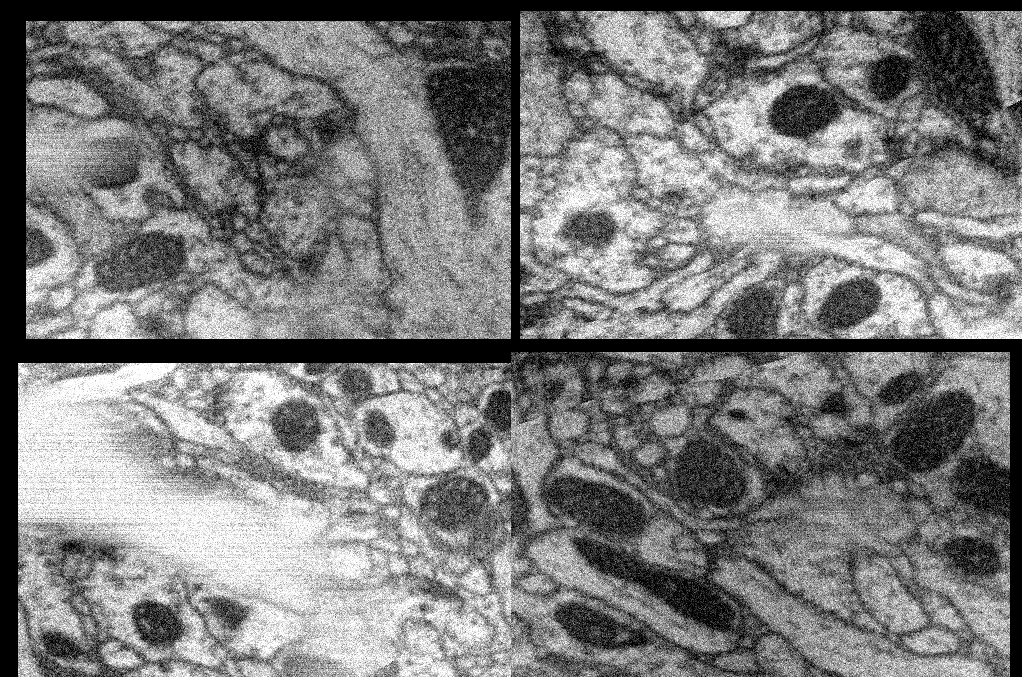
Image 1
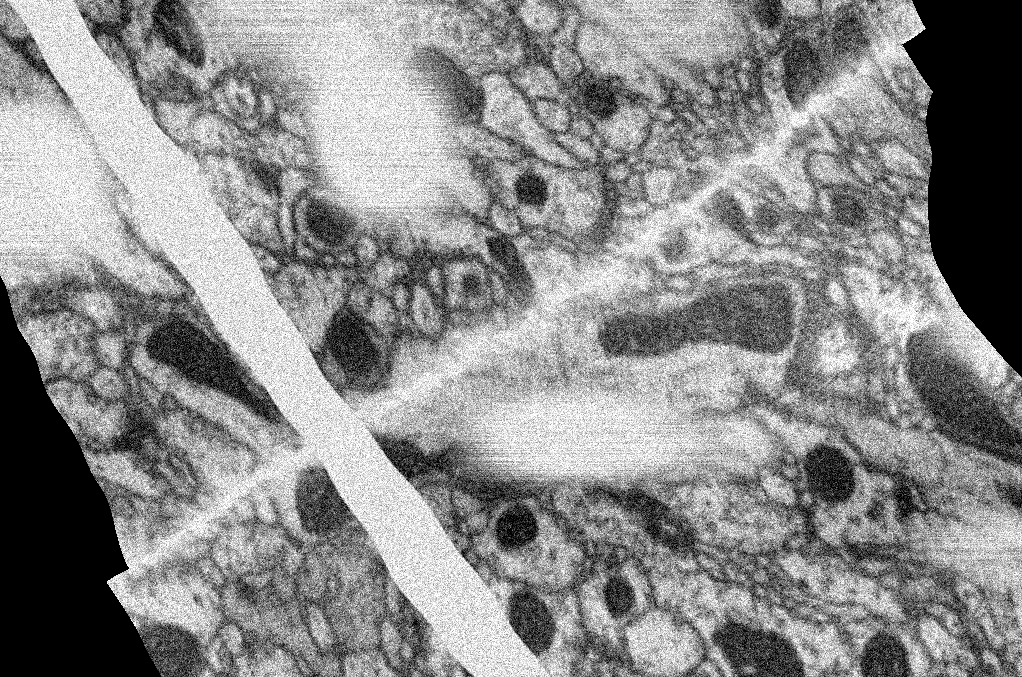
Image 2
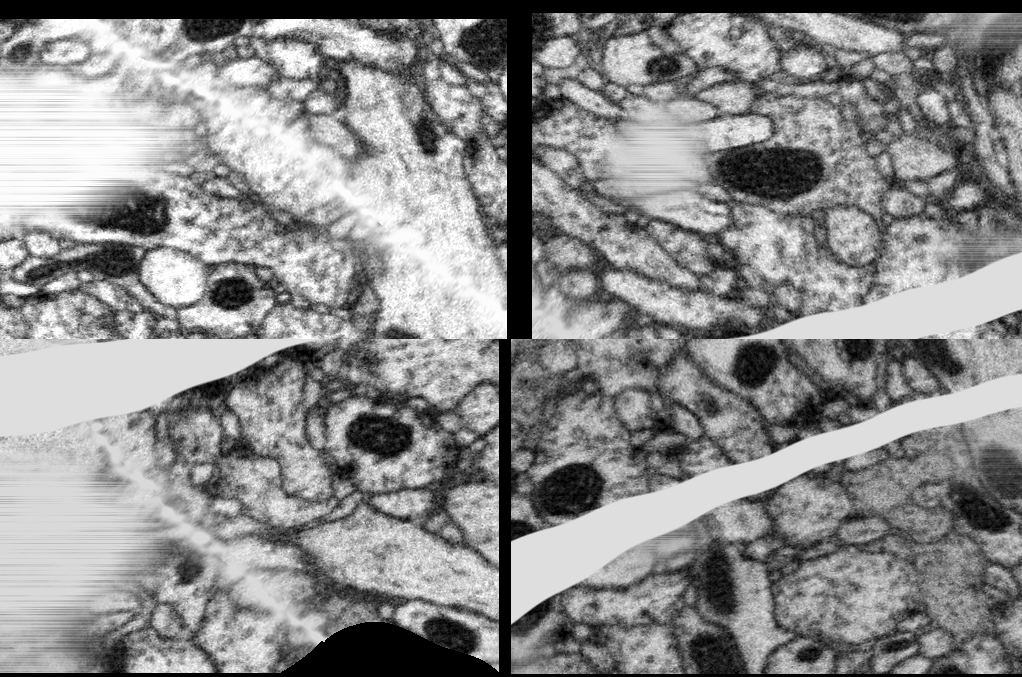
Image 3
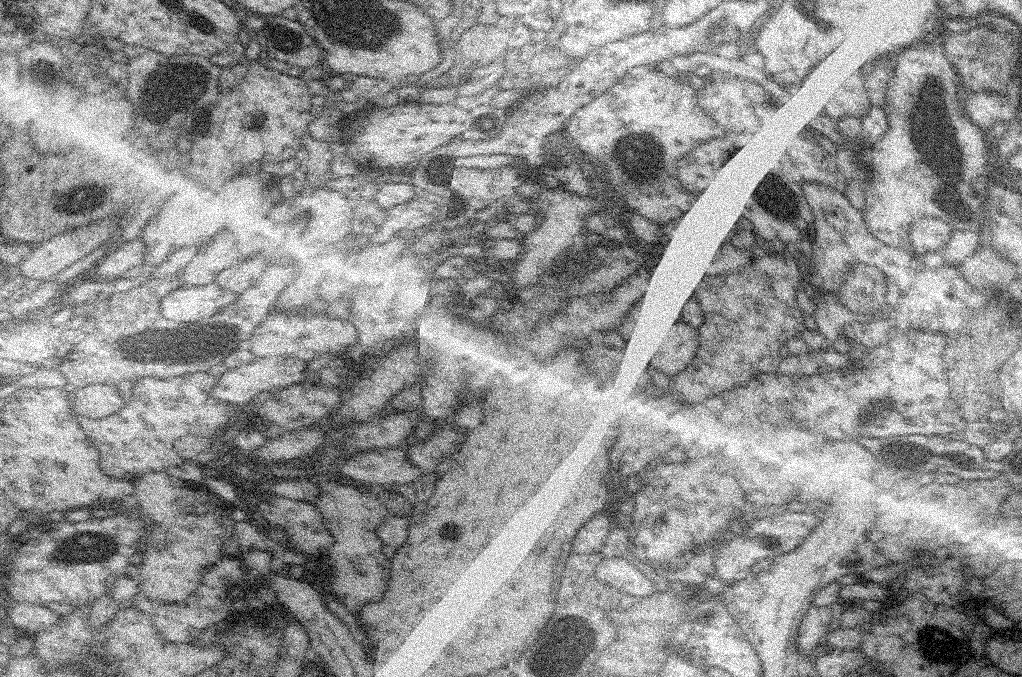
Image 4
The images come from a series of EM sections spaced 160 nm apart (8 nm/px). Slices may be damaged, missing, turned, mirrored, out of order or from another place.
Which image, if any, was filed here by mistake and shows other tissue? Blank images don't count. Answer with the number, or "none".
none

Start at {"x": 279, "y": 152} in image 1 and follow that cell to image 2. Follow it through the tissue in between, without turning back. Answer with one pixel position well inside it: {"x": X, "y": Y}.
{"x": 779, "y": 489}

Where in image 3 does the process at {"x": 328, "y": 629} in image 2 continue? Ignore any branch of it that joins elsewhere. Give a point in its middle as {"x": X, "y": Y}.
{"x": 859, "y": 532}

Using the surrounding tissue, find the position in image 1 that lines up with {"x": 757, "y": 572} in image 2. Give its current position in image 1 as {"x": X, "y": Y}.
{"x": 242, "y": 222}

